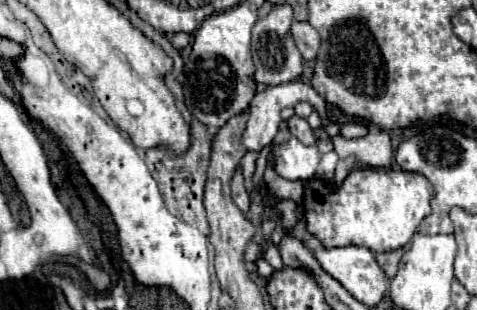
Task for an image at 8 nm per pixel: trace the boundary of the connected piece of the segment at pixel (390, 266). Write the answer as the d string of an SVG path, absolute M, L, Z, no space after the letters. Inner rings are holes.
M402 246L398 250L392 250L392 252L382 252L382 254L376 254L376 260L380 262L384 274L388 278L394 278L396 276L396 270L398 270L398 262L402 258L402 254L408 250L408 246Z

